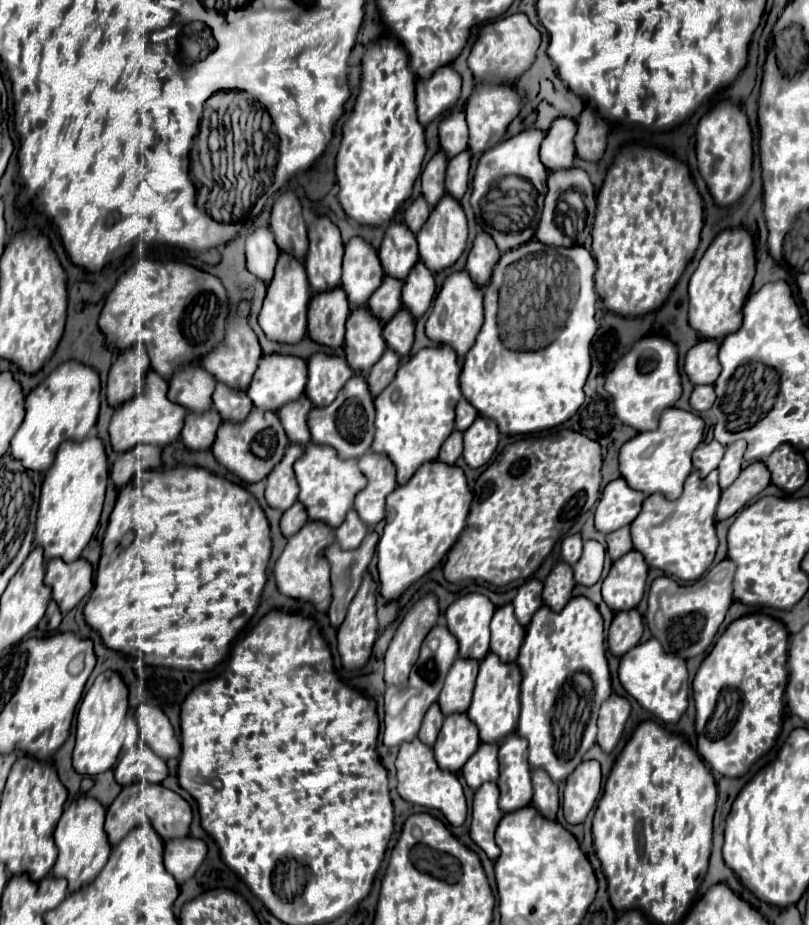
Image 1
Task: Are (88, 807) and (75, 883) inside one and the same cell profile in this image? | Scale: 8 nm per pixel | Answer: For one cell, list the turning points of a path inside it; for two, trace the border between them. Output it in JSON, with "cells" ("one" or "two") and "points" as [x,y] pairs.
{"cells":"one","points":[[80,828]]}

